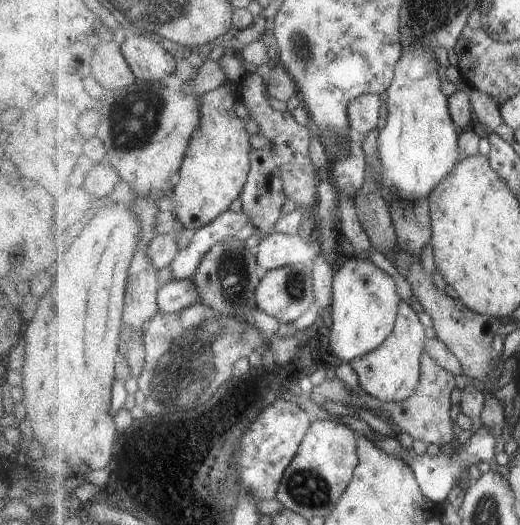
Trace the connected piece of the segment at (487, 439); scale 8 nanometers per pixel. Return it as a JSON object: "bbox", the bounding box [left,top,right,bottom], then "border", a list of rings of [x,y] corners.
{"bbox":[374,426,496,504],"border":[[[482,426],[478,431],[473,432],[471,435],[462,439],[456,451],[450,453],[450,455],[443,454],[443,450],[436,455],[417,455],[413,449],[406,450],[394,435],[382,436],[378,432],[374,432],[374,445],[377,445],[386,451],[388,455],[392,457],[400,457],[404,463],[408,463],[412,469],[414,469],[414,475],[418,479],[418,485],[422,485],[422,493],[432,499],[436,504],[442,504],[447,501],[452,493],[452,489],[456,487],[457,482],[460,483],[462,475],[468,474],[468,469],[471,465],[476,465],[478,462],[486,461],[493,465],[494,457],[496,453],[496,433],[490,431],[488,427]]]}

